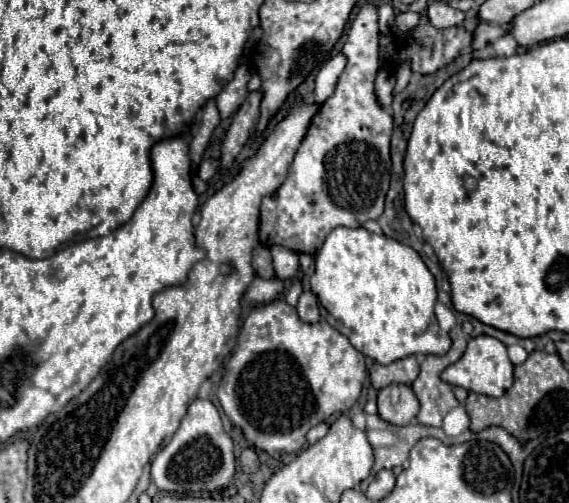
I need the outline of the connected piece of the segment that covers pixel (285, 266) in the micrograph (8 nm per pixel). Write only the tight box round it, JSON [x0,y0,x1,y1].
[271,247,299,279]

